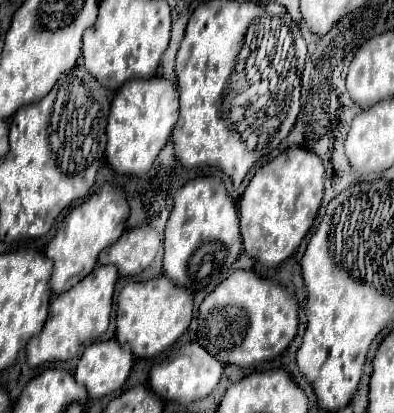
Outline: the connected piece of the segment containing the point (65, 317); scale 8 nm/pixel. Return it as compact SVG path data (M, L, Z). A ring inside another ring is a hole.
M96 265L86 279L74 285L74 289L56 295L50 303L50 315L46 319L46 327L26 345L28 365L38 367L52 361L70 361L78 355L82 345L106 333L112 313L112 295L116 281L118 281L118 269L114 265Z

